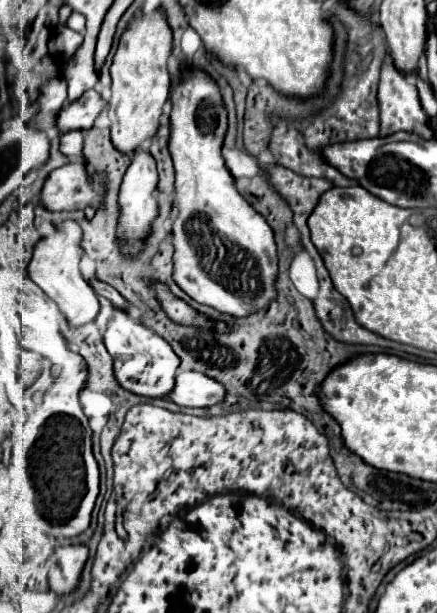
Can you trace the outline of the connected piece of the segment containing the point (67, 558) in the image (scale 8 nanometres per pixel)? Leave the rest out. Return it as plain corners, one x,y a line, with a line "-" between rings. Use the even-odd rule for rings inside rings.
84,543
62,545
52,551
52,555
46,559
46,569
48,569
50,589
56,595
70,593
78,585
86,557
88,557
88,547

